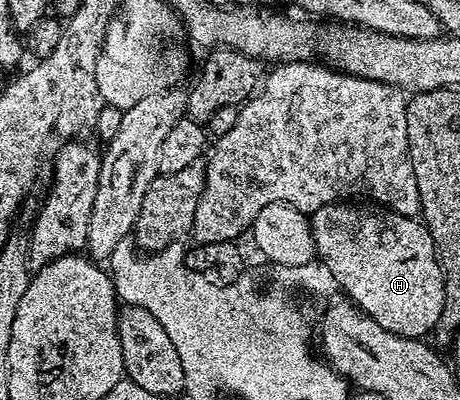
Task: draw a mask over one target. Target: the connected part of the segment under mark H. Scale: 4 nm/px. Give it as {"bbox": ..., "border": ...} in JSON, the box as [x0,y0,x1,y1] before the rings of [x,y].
{"bbox":[310,201,443,339],"border":[[[342,201],[340,203],[328,203],[310,214],[310,224],[312,227],[312,240],[315,241],[316,258],[318,262],[325,264],[331,272],[333,283],[338,286],[346,295],[350,302],[356,304],[365,315],[371,317],[376,324],[388,332],[408,339],[424,338],[436,328],[439,314],[443,311],[443,275],[442,267],[438,263],[437,250],[434,248],[435,237],[433,233],[421,223],[422,220],[414,216],[405,216],[393,212],[383,212],[373,205],[361,205],[357,207],[355,203]]]}

